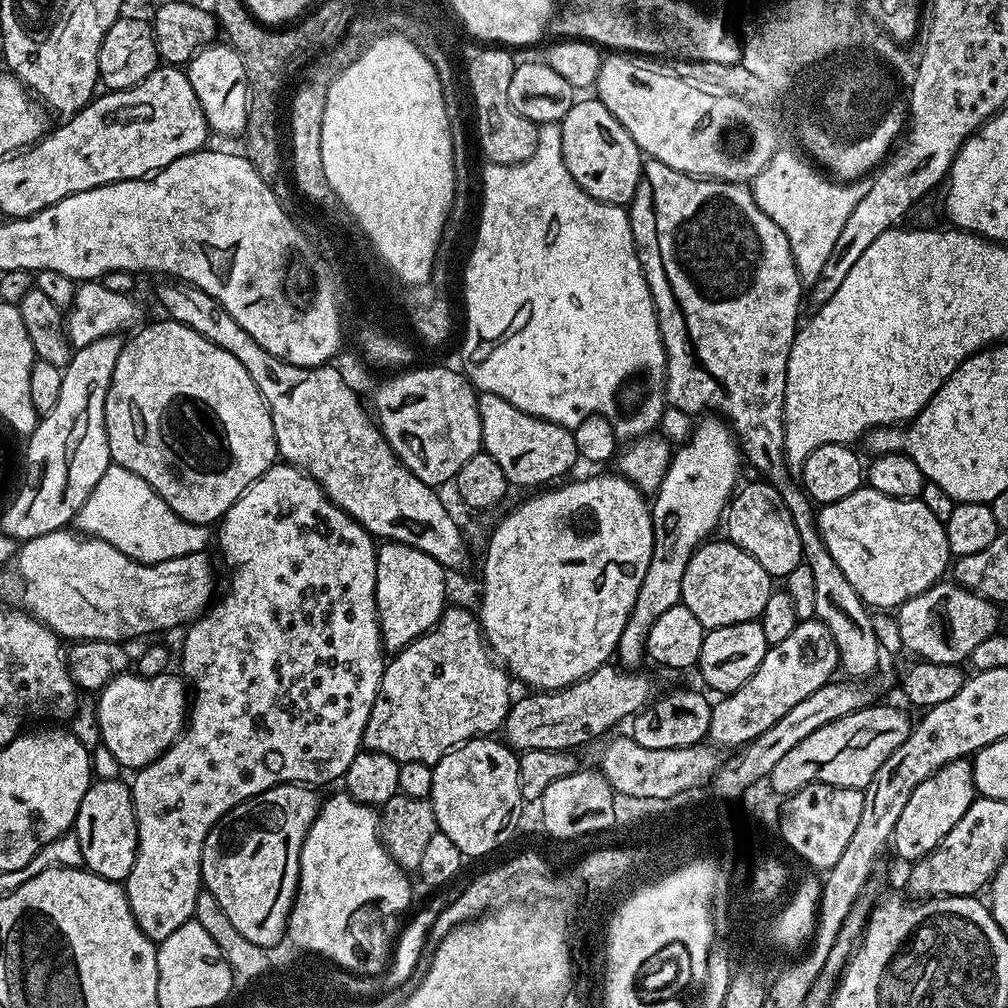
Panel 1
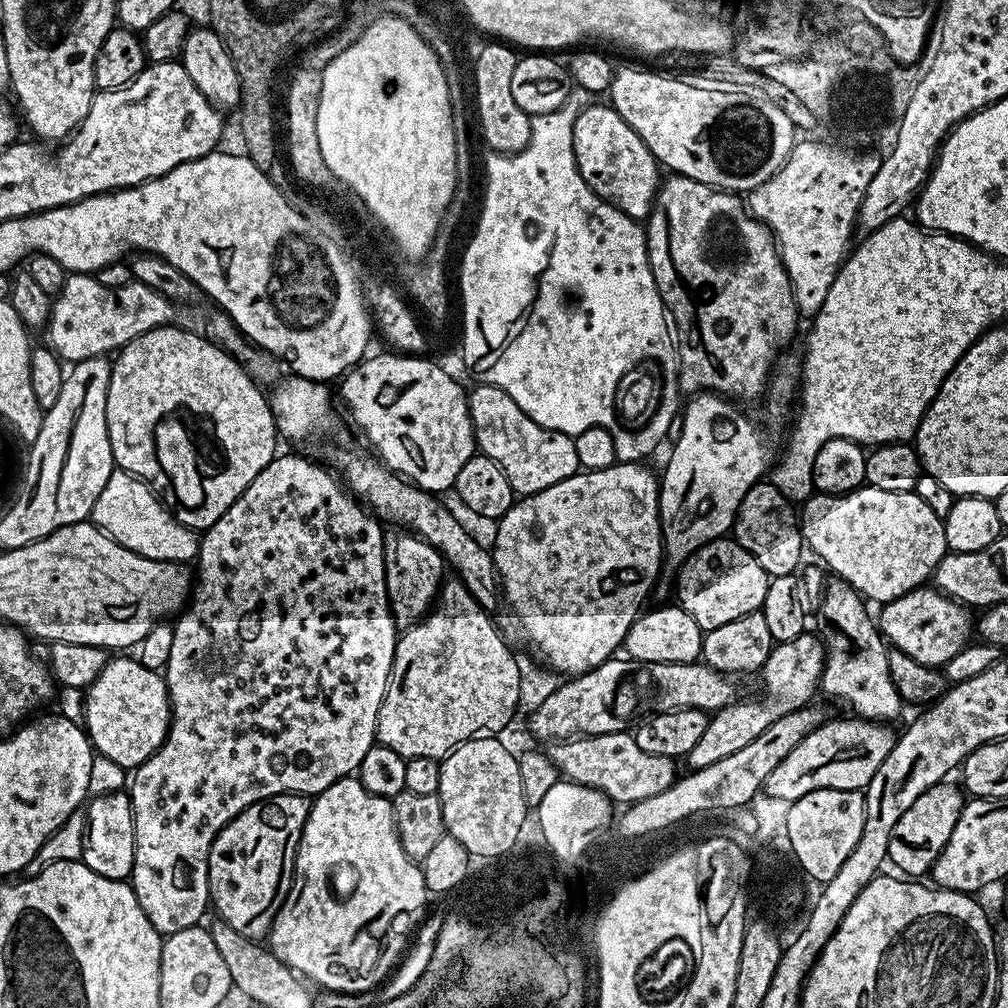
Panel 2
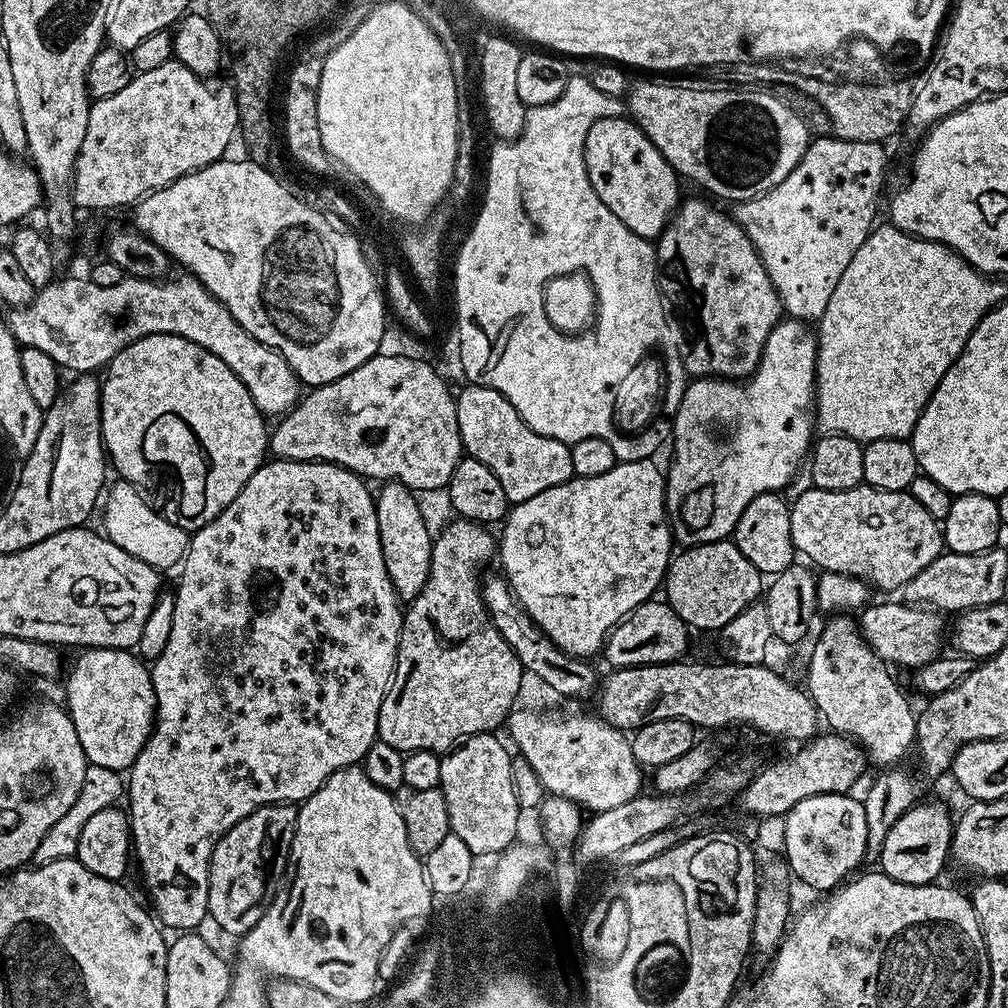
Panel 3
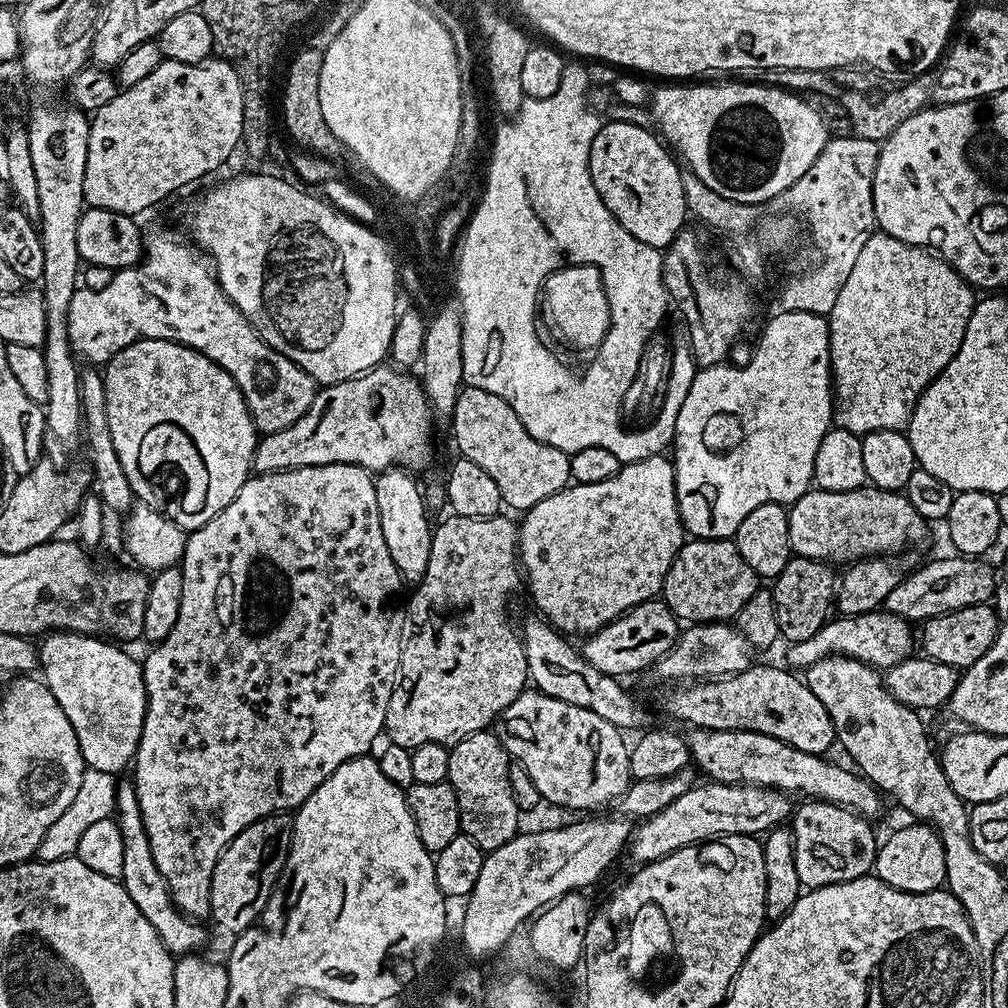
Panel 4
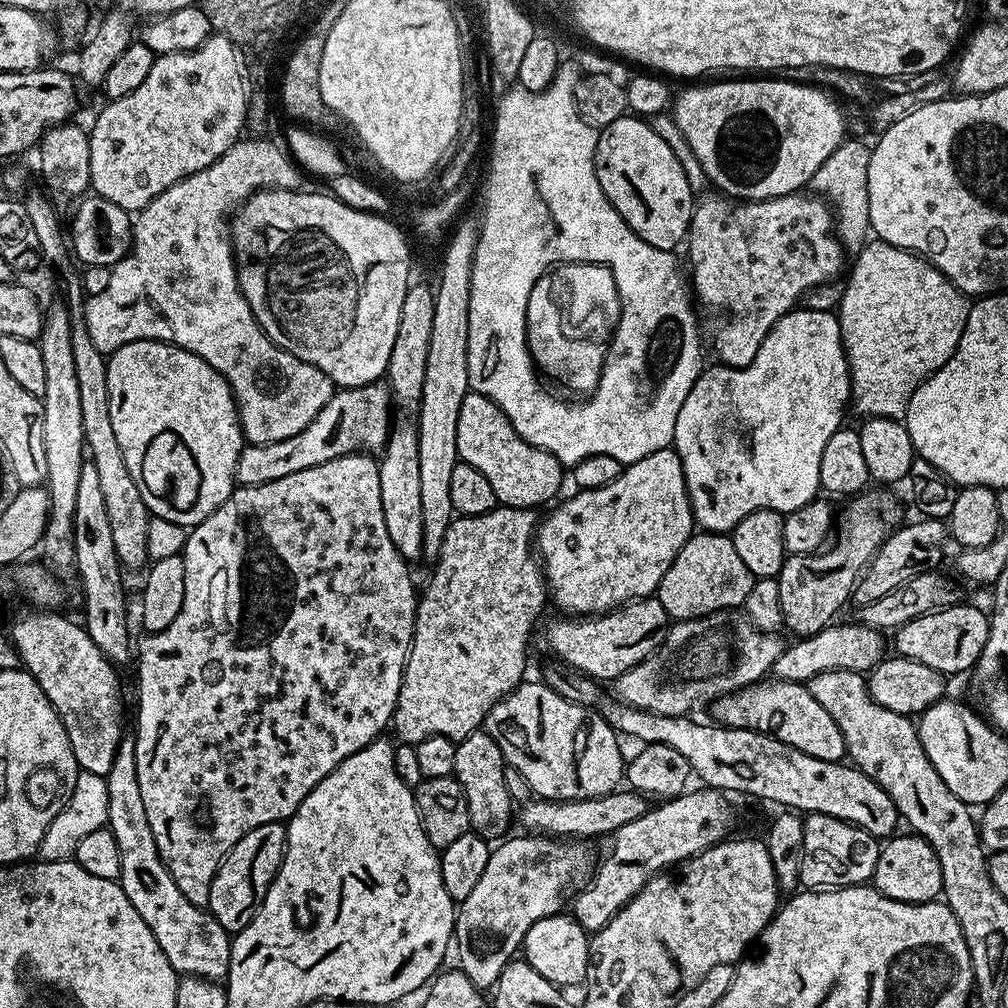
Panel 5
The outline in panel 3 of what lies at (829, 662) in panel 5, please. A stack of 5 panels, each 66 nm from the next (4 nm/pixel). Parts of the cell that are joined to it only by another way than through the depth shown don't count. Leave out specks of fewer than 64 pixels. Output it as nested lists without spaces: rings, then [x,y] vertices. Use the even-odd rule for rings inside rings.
[[[873,603],[859,613],[858,623],[868,645],[883,658],[885,664],[897,669],[900,667],[915,670],[941,655],[943,648],[940,647],[946,644],[945,617],[927,606],[899,603]]]

